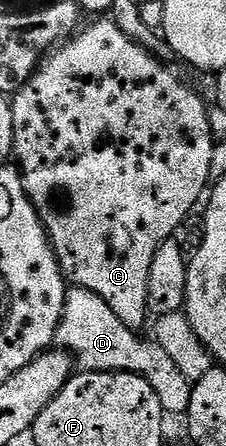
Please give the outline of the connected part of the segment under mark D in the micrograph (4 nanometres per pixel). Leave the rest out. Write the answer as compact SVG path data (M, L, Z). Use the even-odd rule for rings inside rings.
M70 287L65 293L65 309L61 315L61 325L57 328L56 343L73 357L86 372L130 372L142 376L159 394L159 402L166 414L188 413L191 406L193 384L185 377L183 370L175 366L175 361L152 339L144 340L141 334L128 328L95 294L86 288Z

